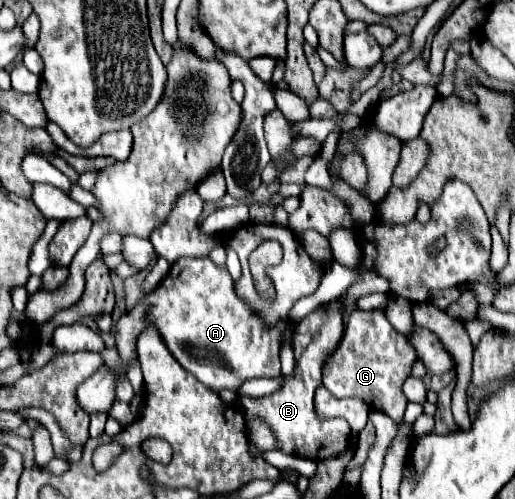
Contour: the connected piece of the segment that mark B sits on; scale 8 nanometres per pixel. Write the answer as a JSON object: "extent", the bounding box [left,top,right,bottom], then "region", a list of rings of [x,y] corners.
{"extent":[236,301,348,459],"region":[[[332,301],[326,311],[316,309],[310,315],[306,315],[302,321],[294,325],[292,333],[292,345],[296,353],[296,365],[292,375],[282,375],[282,387],[266,397],[238,397],[236,405],[246,421],[252,417],[262,419],[270,425],[278,449],[282,453],[294,455],[294,457],[306,457],[306,459],[328,459],[328,455],[336,455],[336,451],[344,451],[348,447],[348,425],[342,425],[344,419],[320,419],[314,413],[312,397],[316,387],[322,381],[322,369],[328,357],[332,357],[332,349],[338,347],[338,339],[344,335],[344,323],[342,315],[336,309],[336,303]]]}

